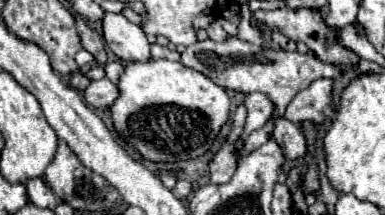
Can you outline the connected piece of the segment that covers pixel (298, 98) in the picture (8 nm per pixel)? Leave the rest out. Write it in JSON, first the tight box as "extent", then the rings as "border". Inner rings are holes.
{"extent":[286,78,334,124],"border":[[[332,78],[314,80],[306,90],[294,96],[290,106],[286,108],[286,118],[292,120],[294,124],[300,124],[304,120],[320,124],[324,120],[324,108],[332,104],[332,90],[334,90]]]}

